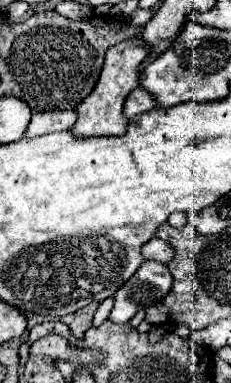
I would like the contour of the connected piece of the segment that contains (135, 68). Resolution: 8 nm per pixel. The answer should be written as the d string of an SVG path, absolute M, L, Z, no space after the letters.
M142 36L122 40L120 44L114 44L112 48L108 48L104 68L100 72L100 78L92 94L84 98L84 102L80 102L80 106L76 108L78 120L72 128L72 134L76 136L122 136L126 132L128 118L124 116L122 108L124 108L128 94L140 86L142 62L148 58L148 54L150 54L150 48L142 40Z

